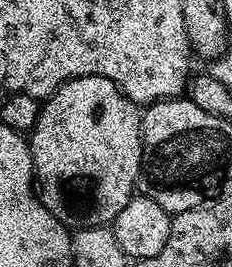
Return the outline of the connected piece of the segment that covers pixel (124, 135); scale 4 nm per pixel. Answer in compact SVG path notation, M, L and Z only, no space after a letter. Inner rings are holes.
M84 76L83 78L69 80L42 103L39 118L35 122L32 132L28 133L27 139L33 159L35 180L39 185L41 204L56 220L60 216L73 216L73 220L93 220L98 226L109 226L112 225L113 220L119 214L119 210L123 210L123 206L127 206L127 202L133 199L141 174L141 112L138 105L127 99L118 90L115 82L111 82L102 76Z

